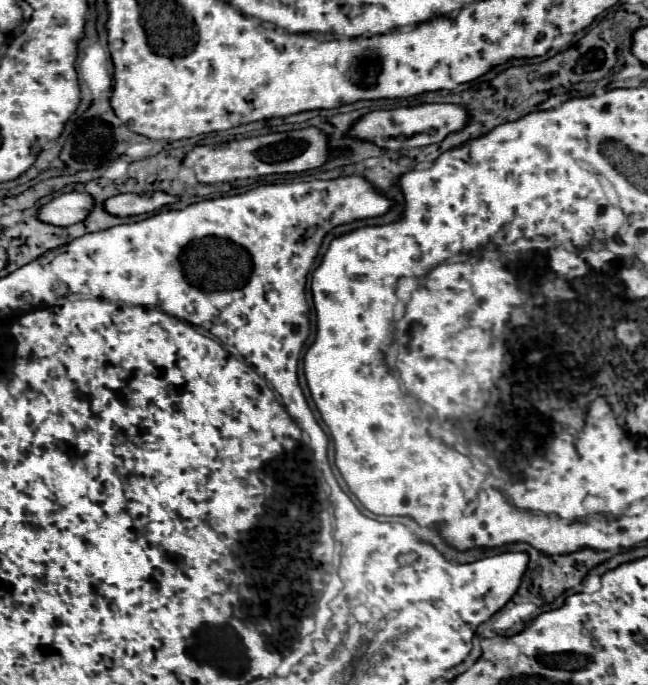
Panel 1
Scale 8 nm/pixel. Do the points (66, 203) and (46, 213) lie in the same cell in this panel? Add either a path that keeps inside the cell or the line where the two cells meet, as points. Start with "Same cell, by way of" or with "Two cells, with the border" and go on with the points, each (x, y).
Same cell, by way of (55, 205)

